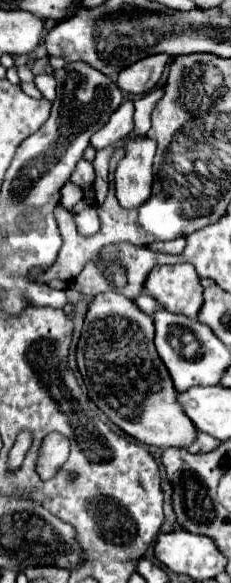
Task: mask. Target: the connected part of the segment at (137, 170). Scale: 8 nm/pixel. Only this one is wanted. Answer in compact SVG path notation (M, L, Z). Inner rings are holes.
M146 136L126 142L126 156L116 168L116 196L126 209L139 207L152 194L156 142Z

